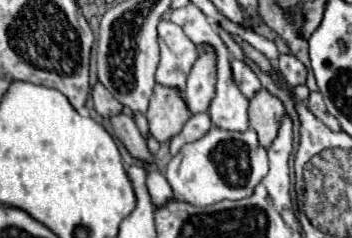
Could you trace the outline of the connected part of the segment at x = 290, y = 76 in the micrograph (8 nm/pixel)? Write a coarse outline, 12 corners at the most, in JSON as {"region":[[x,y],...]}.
{"region":[[281,55],[277,67],[291,87],[307,79],[305,65],[293,55]]}

